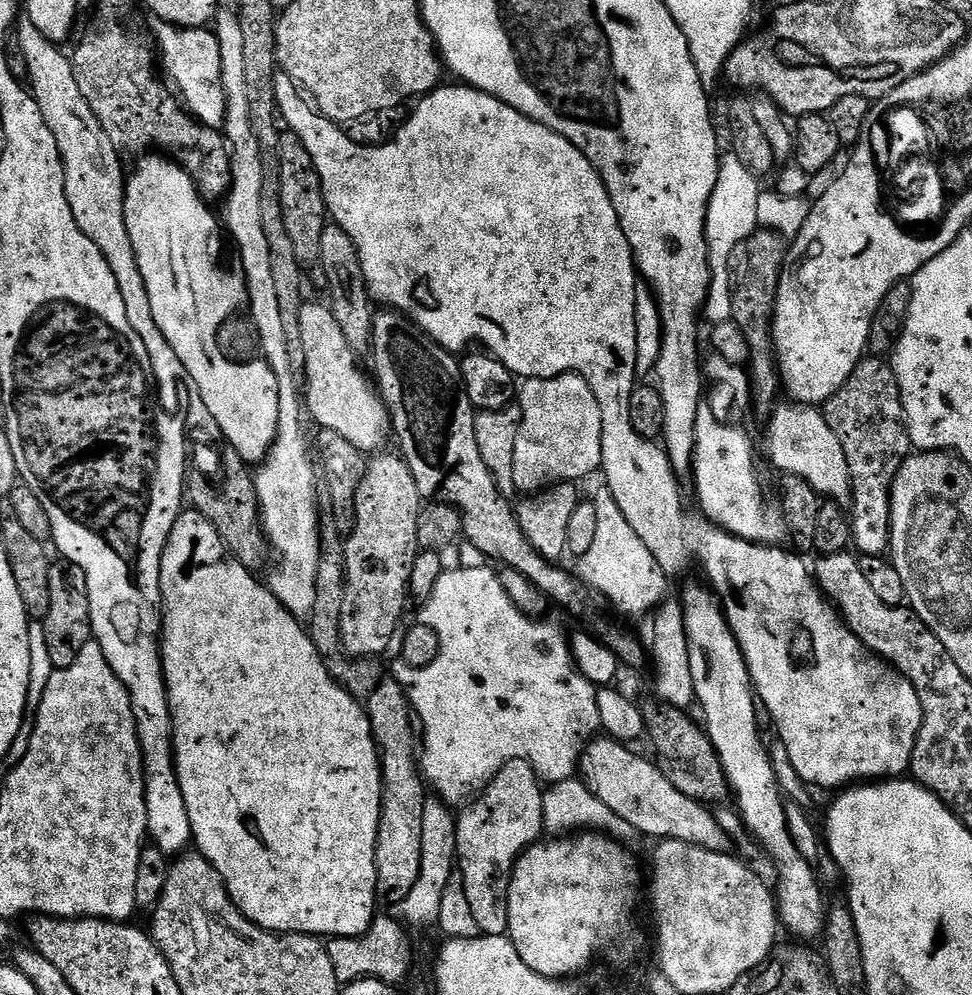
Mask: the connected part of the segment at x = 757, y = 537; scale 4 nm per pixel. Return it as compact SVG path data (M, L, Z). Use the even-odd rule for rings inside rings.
M702 402L698 408L698 418L695 419L696 457L692 460L691 479L696 479L696 496L700 499L703 515L718 528L724 528L732 536L750 540L757 544L776 546L786 536L786 525L775 511L768 512L764 505L764 496L760 493L760 480L756 477L756 460L752 457L752 444L748 436L738 429L721 422L712 407Z

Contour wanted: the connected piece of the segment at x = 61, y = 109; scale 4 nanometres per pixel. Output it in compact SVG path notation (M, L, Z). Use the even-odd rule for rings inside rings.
M26 18L19 21L14 40L15 43L16 40L20 43L20 52L28 67L27 83L32 97L42 110L42 118L50 128L60 154L60 163L64 168L64 193L74 214L74 222L78 222L82 234L86 234L86 238L90 238L90 242L94 242L94 246L102 250L102 258L106 258L114 274L114 282L118 282L122 302L128 309L126 318L130 318L130 326L134 326L134 330L140 334L146 346L146 354L156 356L156 364L164 364L164 368L180 372L182 362L172 360L174 350L170 342L166 342L166 334L158 330L158 322L154 322L154 314L150 311L150 296L146 294L146 284L142 282L142 272L138 270L138 258L134 258L134 246L130 242L130 234L126 232L124 176L121 176L120 164L116 161L117 149L102 130L86 98L82 98L82 90L78 90L78 81L74 78L71 59L65 53L63 56L61 49L50 43L42 30L38 30L38 26L34 26L34 22Z

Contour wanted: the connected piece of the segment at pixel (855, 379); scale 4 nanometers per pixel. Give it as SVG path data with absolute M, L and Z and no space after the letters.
M884 358L861 360L854 374L846 378L842 390L829 398L822 411L830 430L834 430L834 434L838 434L838 442L842 442L846 466L850 470L852 544L860 556L884 556L892 543L892 483L898 470L913 451L896 371Z

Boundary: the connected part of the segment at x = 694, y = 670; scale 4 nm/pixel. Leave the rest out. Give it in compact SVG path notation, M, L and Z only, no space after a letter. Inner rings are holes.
M703 583L700 584L692 584L685 590L682 605L695 703L704 711L702 727L720 760L734 800L736 796L736 808L749 834L764 847L765 854L776 867L776 876L780 881L774 884L774 895L783 931L785 928L792 935L789 937L797 941L812 942L808 940L815 936L817 939L824 930L824 896L820 893L815 870L808 865L811 864L809 857L803 856L792 841L784 813L786 804L780 801L780 784L772 769L773 757L762 740L760 744L760 732L756 729L758 700L752 687L752 675L748 673L736 635L724 618L724 609L720 607L717 597Z

